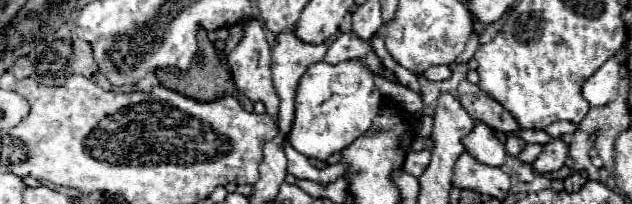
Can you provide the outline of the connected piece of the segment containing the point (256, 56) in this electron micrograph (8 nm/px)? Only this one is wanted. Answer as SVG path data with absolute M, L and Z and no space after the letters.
M250 18L250 20L244 20L242 26L244 26L244 36L236 44L236 48L228 54L228 66L232 70L234 84L252 102L260 100L268 108L268 114L276 120L278 118L280 98L278 98L278 94L274 90L274 84L272 84L272 78L270 78L270 46L266 42L266 34L264 34L262 22L256 20L256 18Z

